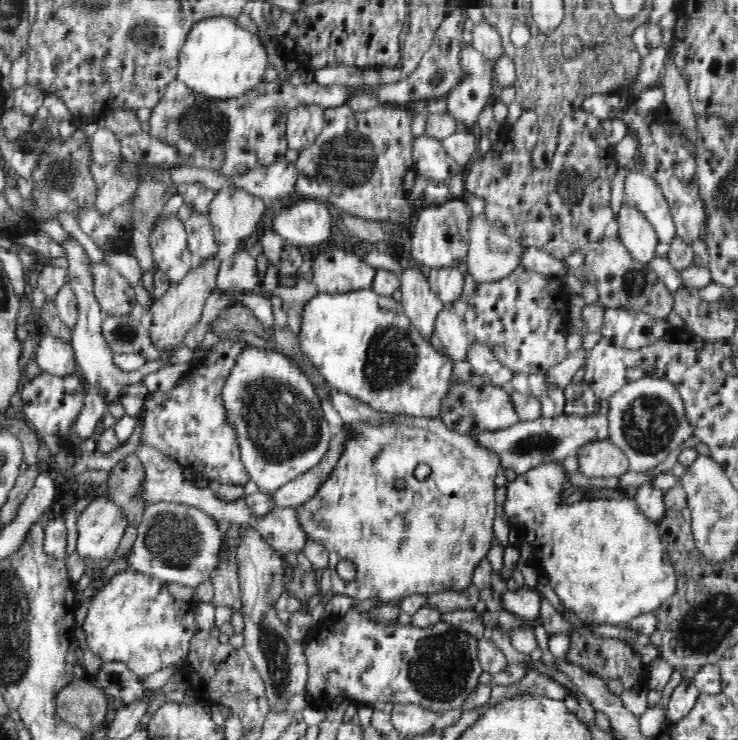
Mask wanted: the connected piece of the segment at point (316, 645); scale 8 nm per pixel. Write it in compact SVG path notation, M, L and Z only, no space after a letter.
M349 610L339 618L326 615L317 623L312 624L312 628L308 631L304 640L305 655L308 661L308 680L306 688L304 688L304 693L311 705L316 705L318 710L326 710L338 696L342 696L342 698L354 698L353 702L355 704L370 704L371 706L376 702L392 702L393 704L412 703L422 708L433 710L434 712L444 712L454 708L462 708L462 703L479 684L478 679L483 672L481 664L476 658L477 638L475 636L442 621L438 624L422 628L416 628L410 624L404 626L397 621L392 622L390 625L383 625L372 622L372 620L368 619L366 615L362 615L362 613L363 612Z

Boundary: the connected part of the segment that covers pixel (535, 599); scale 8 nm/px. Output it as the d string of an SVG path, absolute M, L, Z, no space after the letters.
M526 585L520 590L506 591L500 600L502 609L510 611L512 615L524 621L530 621L539 616L540 604L540 594L529 589Z

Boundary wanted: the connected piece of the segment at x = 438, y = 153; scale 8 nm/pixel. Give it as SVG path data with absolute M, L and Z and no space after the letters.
M426 134L413 139L413 157L417 174L430 183L445 183L465 170L443 148L436 138Z

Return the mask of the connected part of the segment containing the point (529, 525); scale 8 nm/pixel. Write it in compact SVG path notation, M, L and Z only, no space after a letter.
M551 460L551 462L544 462L538 464L538 466L530 466L530 470L526 470L524 474L517 474L516 478L512 482L508 482L506 487L506 498L503 502L503 510L509 518L510 527L516 530L518 534L519 544L522 542L528 542L532 546L532 561L530 565L537 569L537 572L545 574L548 578L548 582L556 595L558 595L559 602L563 607L570 608L578 618L582 621L582 624L601 624L601 625L624 625L627 626L632 618L640 616L640 614L646 614L646 612L653 612L658 606L662 604L666 599L671 598L676 590L676 576L674 576L674 568L670 564L670 559L667 556L666 549L660 541L658 534L658 527L654 524L654 521L649 519L634 502L631 497L624 497L623 499L580 499L573 503L567 502L566 499L562 501L562 490L564 490L566 483L570 482L572 485L576 485L576 482L580 484L581 479L574 474L569 474L564 470L562 462L558 460Z

